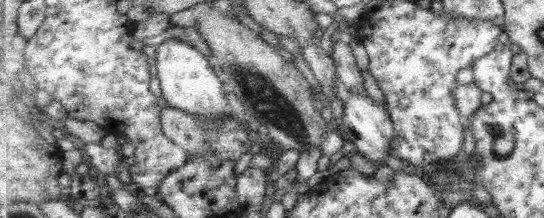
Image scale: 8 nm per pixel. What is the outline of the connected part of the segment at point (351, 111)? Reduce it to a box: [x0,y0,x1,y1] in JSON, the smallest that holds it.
[340,91,395,167]

